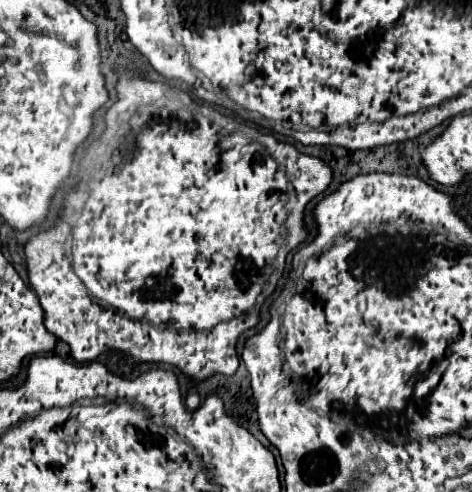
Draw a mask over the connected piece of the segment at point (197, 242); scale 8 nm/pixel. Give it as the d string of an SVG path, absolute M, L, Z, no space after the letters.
M118 69L118 75L120 75L120 81L116 89L118 89L120 101L106 111L108 127L104 135L100 137L100 141L92 143L82 163L82 180L78 181L75 177L73 183L77 186L76 190L71 188L65 191L63 207L59 212L60 219L54 226L45 230L44 233L30 237L30 241L26 243L28 277L44 309L44 325L52 335L60 337L62 341L70 345L72 357L76 361L94 361L98 355L106 351L122 351L124 355L130 355L134 363L146 363L146 361L170 363L192 379L204 379L216 371L224 375L232 375L238 369L236 339L240 333L244 333L246 329L254 327L259 322L259 312L265 299L274 292L279 280L278 275L281 277L284 275L288 253L306 241L308 230L303 221L304 205L328 187L332 179L332 169L320 159L302 155L292 145L276 141L270 133L260 133L258 129L242 125L208 107L204 109L202 105L197 105L197 101L189 93L184 92L179 85L153 83L144 79L140 81L134 73L126 69Z

